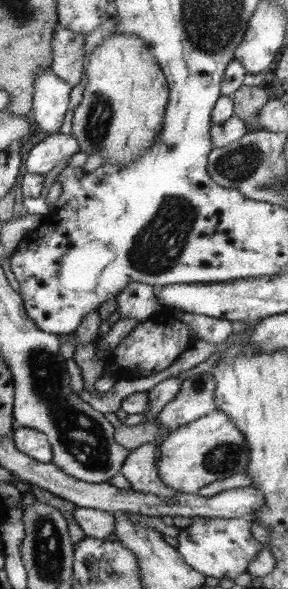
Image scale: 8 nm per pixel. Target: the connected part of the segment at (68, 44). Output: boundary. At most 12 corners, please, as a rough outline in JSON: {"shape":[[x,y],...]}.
{"shape":[[60,25],[51,70],[71,86],[83,80],[85,38]]}

